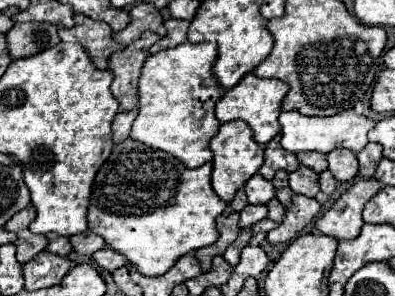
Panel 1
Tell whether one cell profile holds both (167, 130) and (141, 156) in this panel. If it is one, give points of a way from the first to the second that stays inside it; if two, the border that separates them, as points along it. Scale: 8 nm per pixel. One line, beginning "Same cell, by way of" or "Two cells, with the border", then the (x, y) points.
Two cells, with the border (130, 138), (139, 141), (139, 143), (144, 143), (147, 147), (152, 147), (156, 150), (167, 152), (170, 156), (175, 156), (187, 167)

